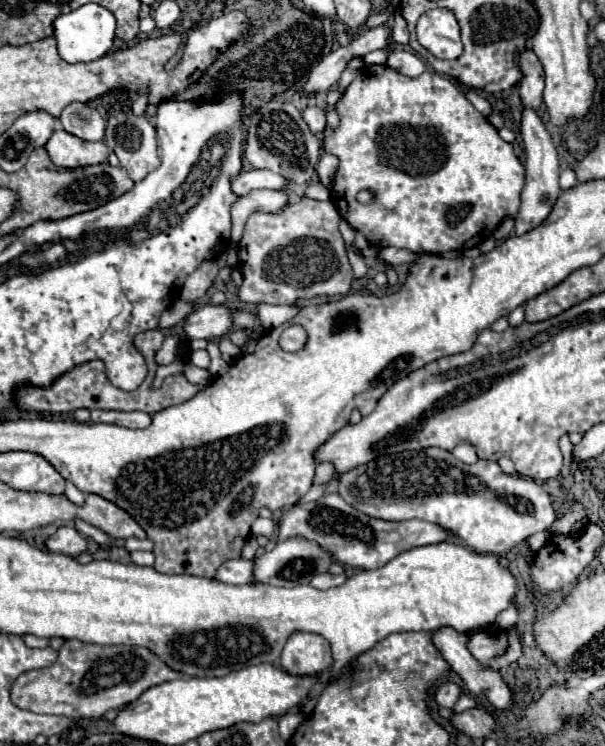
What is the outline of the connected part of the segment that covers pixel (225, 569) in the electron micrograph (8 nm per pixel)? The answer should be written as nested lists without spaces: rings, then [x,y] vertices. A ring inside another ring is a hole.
[[[227,560],[223,562],[217,572],[215,580],[225,582],[225,584],[249,584],[253,582],[253,562],[251,560]]]

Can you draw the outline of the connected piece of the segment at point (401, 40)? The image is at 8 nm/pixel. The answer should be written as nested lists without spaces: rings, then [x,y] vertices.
[[[395,12],[395,20],[393,20],[393,28],[391,28],[391,40],[393,40],[395,44],[401,44],[401,46],[407,46],[407,44],[409,44],[407,24],[405,24],[405,20],[401,18],[399,12]]]

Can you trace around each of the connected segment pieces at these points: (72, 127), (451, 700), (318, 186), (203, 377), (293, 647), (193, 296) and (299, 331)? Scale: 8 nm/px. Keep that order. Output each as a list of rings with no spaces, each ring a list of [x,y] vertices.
[[[81,102],[69,104],[61,112],[59,122],[61,122],[61,126],[69,134],[73,134],[73,136],[77,136],[81,140],[97,142],[97,140],[103,140],[105,138],[105,126],[107,126],[107,122],[89,104],[81,104]]]
[[[445,682],[445,684],[439,684],[437,690],[435,690],[435,702],[443,708],[453,708],[461,696],[461,686],[453,684],[453,682]]]
[[[316,183],[305,190],[304,197],[325,201],[330,199],[330,193],[321,183]]]
[[[189,368],[189,370],[185,370],[185,376],[193,384],[207,384],[207,382],[211,382],[211,374],[205,368]]]
[[[293,632],[283,648],[281,666],[293,676],[319,676],[331,666],[329,642],[319,634]]]
[[[205,260],[199,264],[199,268],[189,274],[181,288],[181,298],[189,302],[197,302],[209,290],[209,278],[217,278],[217,264],[215,260]]]
[[[291,324],[281,334],[281,348],[285,352],[299,352],[307,344],[307,332],[299,324]]]

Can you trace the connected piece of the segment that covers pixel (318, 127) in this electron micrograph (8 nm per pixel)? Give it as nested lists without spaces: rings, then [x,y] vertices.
[[[307,106],[303,110],[303,118],[305,118],[305,122],[309,122],[309,128],[315,134],[321,134],[325,130],[325,110],[323,108],[319,108],[319,106]]]

